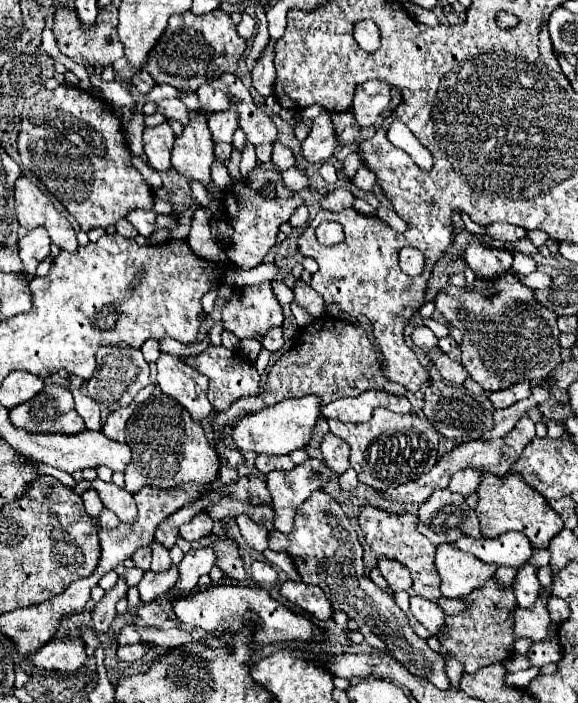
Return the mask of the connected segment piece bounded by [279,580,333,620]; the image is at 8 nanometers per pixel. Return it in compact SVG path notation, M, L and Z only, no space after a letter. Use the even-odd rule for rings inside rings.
M287 580L281 584L279 592L293 606L301 608L303 612L307 612L309 616L313 616L317 620L329 620L333 616L333 608L331 608L329 600L325 598L323 590L319 590L319 586L309 586L305 582Z

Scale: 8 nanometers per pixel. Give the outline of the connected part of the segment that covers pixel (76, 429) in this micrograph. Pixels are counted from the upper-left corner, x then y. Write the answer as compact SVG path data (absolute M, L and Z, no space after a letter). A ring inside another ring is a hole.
M51 382L29 402L11 408L9 418L15 428L31 434L79 434L85 428L75 412L71 392Z

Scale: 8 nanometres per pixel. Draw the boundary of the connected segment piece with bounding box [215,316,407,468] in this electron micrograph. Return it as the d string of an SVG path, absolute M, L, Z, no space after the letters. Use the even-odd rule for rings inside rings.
M321 316L317 318L311 326L303 328L301 332L301 344L295 350L285 352L269 370L265 388L259 396L249 396L249 398L239 398L237 402L231 404L227 412L217 414L217 426L215 426L215 448L217 452L227 460L231 468L239 468L243 462L243 456L237 448L227 448L223 446L223 428L225 422L231 422L239 418L241 414L253 414L259 412L271 404L277 404L285 398L303 398L303 396L317 396L321 404L329 404L339 398L347 396L357 396L365 390L383 390L395 396L405 396L405 388L399 386L397 382L391 382L383 376L381 366L379 366L379 356L369 342L365 330L361 326L351 326L339 318L331 316Z

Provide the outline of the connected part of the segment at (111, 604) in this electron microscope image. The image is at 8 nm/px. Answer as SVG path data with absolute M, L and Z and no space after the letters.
M119 578L117 586L113 590L109 590L99 604L95 604L95 608L93 608L93 628L95 628L97 634L107 634L109 632L111 622L113 622L113 618L117 614L115 604L117 604L117 600L121 600L125 596L127 596L125 580Z

